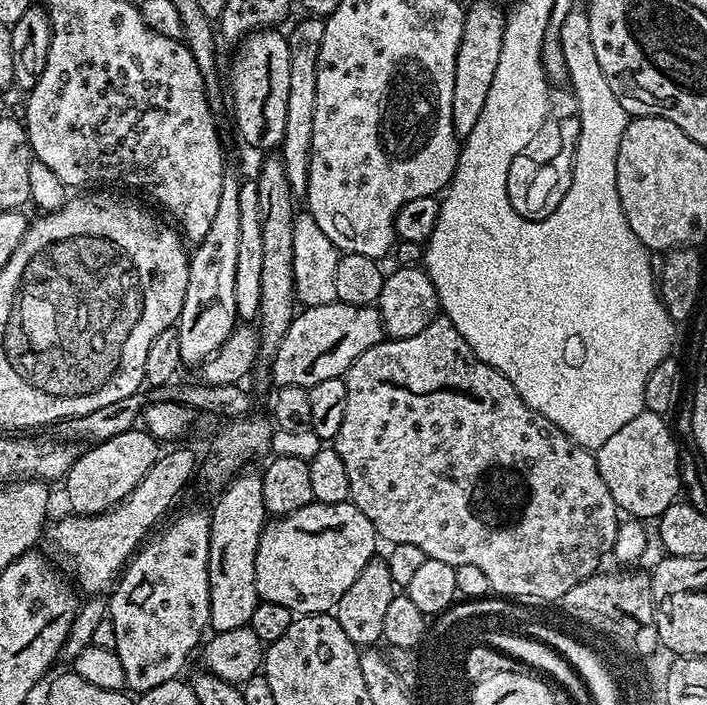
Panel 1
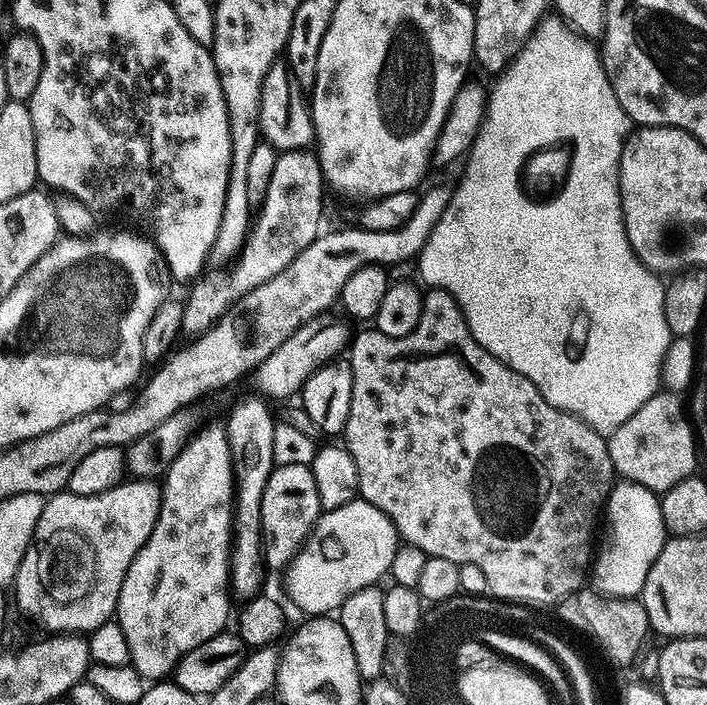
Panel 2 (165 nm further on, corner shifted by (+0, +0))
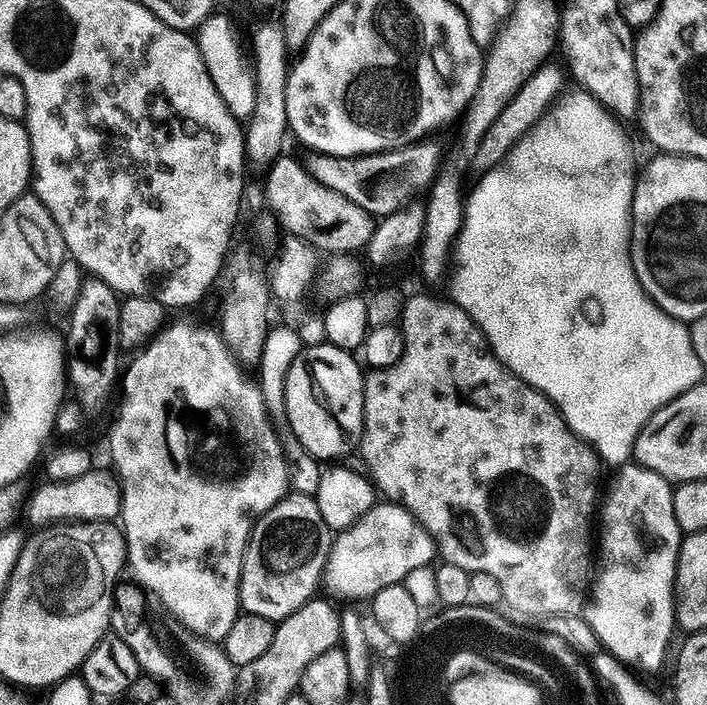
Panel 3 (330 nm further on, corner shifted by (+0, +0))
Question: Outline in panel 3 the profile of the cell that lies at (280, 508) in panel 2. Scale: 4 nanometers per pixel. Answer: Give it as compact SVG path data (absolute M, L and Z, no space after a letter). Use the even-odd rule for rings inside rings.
M293 491L283 500L278 501L253 523L252 535L248 537L248 548L244 551L240 575L241 609L273 622L286 619L288 606L274 606L272 602L282 594L276 592L278 576L292 574L304 564L308 564L320 552L320 548L324 548L328 556L332 549L332 542L333 537L324 527L315 495L304 495Z

